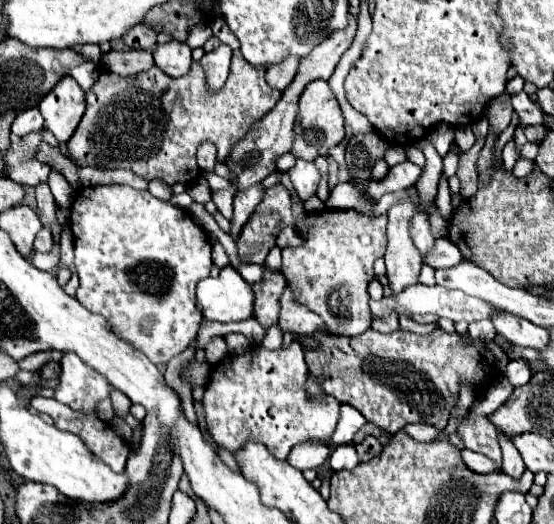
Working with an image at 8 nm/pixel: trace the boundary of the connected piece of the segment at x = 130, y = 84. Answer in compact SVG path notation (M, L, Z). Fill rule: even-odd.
M222 16L212 24L212 31L233 52L231 72L221 92L207 92L205 74L197 62L181 78L169 78L159 68L131 78L103 70L99 82L87 90L87 110L67 142L69 160L77 168L127 168L147 182L159 178L169 186L177 182L187 186L197 180L195 152L205 140L217 146L217 158L225 162L233 144L279 102L281 92L265 82L265 68L255 68L243 60L239 42Z

